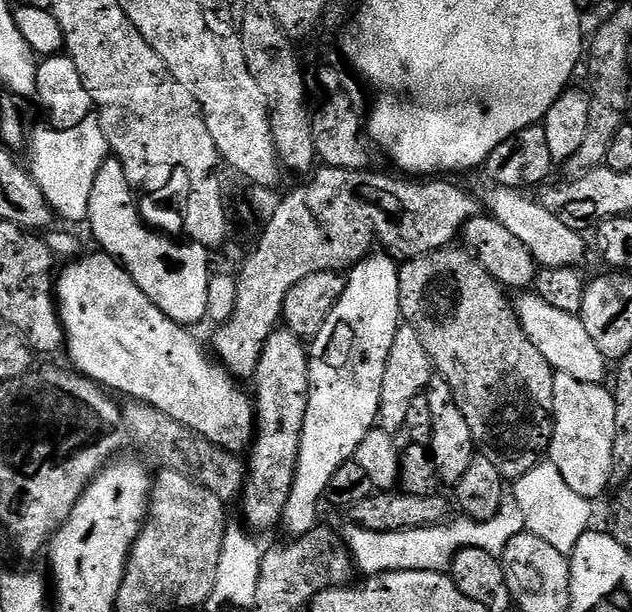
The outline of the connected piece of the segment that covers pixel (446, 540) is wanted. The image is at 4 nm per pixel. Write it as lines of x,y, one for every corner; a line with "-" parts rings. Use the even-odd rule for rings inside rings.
542,460
512,483
511,494
505,496
499,512
489,521
476,522
461,516
455,524
444,522
439,526
404,530
401,533
375,533
361,526
350,525
343,537
356,569
362,570
362,575
372,576
391,571
442,573
452,567
454,556
465,547
483,548
500,557
510,540
523,532
521,520
525,521
524,529
528,533
539,536
539,540
547,540
547,544
551,544
551,548
559,548
561,554
572,555
575,544
579,544
579,540
590,529
589,517
593,514
593,506
590,499
579,496
579,492
568,486
567,480
563,480
563,472
559,472
553,462

